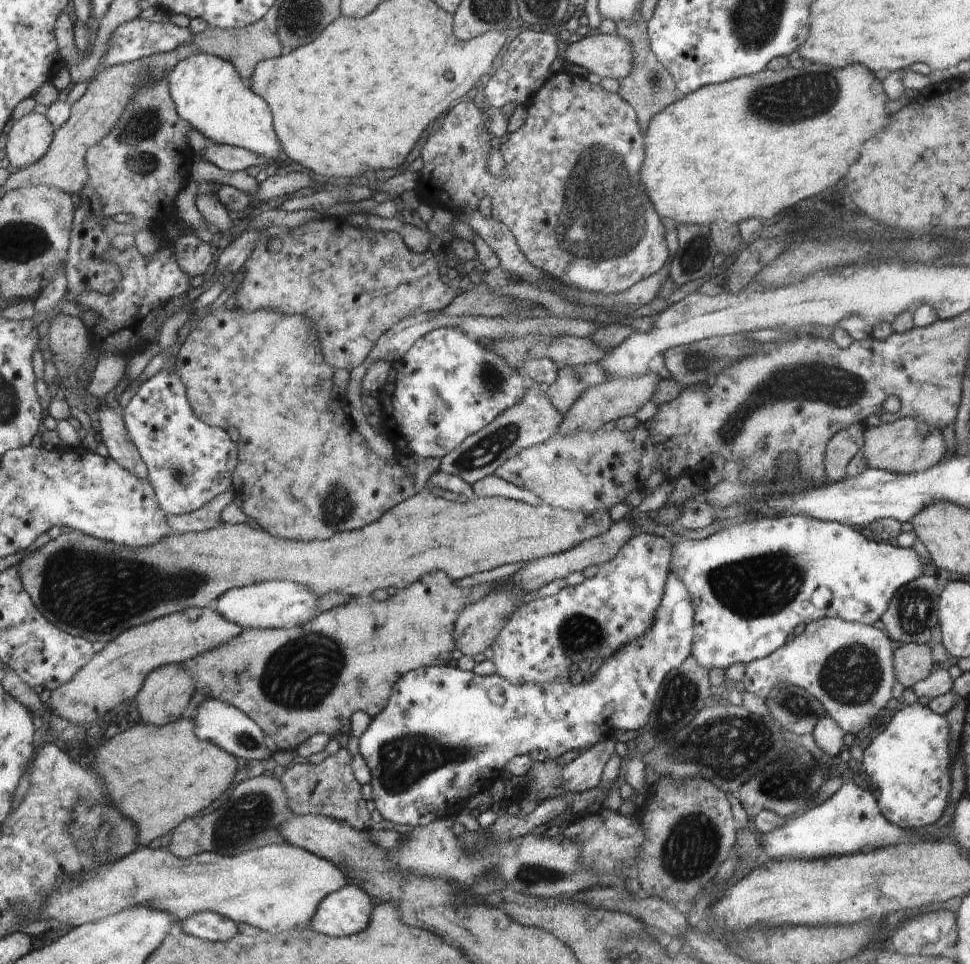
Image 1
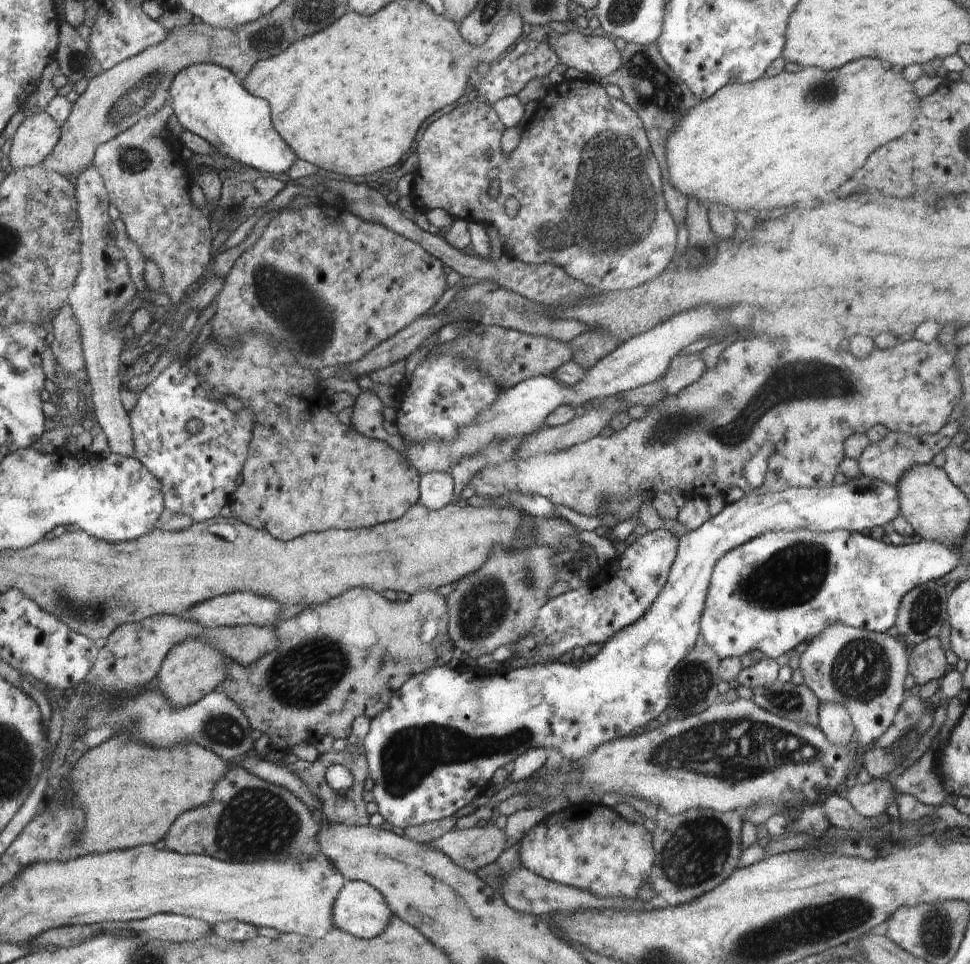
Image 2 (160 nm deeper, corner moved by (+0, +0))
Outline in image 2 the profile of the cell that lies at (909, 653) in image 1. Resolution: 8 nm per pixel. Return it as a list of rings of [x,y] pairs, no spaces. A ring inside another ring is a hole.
[[[938,637],[913,645],[911,652],[911,671],[917,684],[926,684],[930,680],[940,680],[946,676],[949,664]]]

